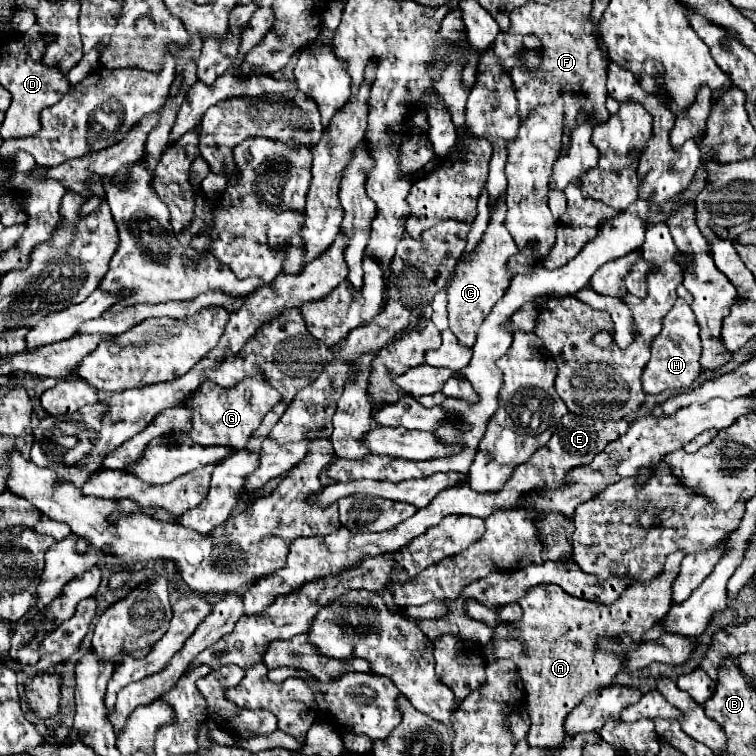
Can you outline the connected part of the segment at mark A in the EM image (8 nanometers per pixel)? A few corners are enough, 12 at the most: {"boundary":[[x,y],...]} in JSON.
{"boundary":[[682,550],[610,606],[556,584],[480,646],[510,658],[532,748],[564,746],[566,714],[622,668],[596,638],[642,634],[672,606]]}

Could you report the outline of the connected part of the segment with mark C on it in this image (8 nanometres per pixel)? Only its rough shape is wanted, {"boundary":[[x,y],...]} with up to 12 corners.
{"boundary":[[506,202],[492,204],[474,252],[446,288],[450,330],[474,346],[478,326],[512,280],[518,252]]}

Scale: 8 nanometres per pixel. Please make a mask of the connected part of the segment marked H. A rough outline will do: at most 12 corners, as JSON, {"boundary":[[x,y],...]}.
{"boundary":[[676,300],[652,340],[646,394],[686,388],[702,352],[692,308]]}

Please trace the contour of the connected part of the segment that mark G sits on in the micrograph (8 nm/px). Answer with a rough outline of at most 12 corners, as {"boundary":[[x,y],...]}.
{"boundary":[[262,374],[186,400],[190,440],[242,450],[278,390]]}

